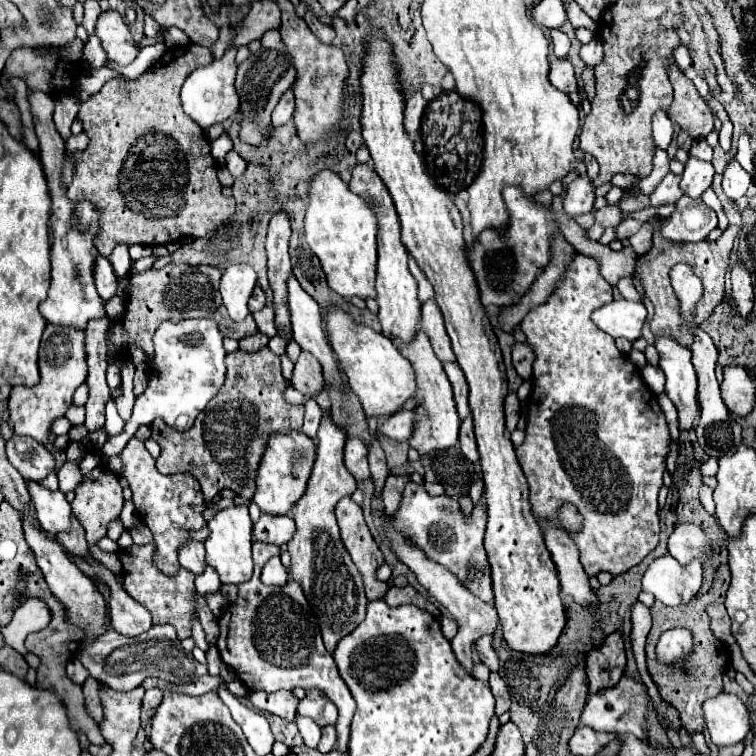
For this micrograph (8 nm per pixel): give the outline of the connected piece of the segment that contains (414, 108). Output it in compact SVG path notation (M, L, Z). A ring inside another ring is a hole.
M419 90L413 92L413 94L407 98L403 124L405 124L405 130L407 130L409 134L419 132L419 128L421 128L421 120L423 120L423 114L425 114L425 108L427 108L427 102L425 102L425 98L421 96Z

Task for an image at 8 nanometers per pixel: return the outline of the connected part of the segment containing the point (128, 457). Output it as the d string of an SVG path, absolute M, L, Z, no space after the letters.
M129 440L125 450L121 452L125 472L123 476L129 480L129 486L133 490L133 504L137 510L137 516L149 526L153 532L153 542L157 546L155 550L155 564L161 572L175 576L179 562L177 562L177 550L183 544L187 536L193 536L197 540L205 540L209 536L209 528L203 520L203 494L199 488L199 482L191 474L159 474L155 468L155 460L145 450L141 440Z

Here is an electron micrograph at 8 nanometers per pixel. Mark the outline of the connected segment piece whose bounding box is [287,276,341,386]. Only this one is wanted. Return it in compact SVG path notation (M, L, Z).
M289 276L287 280L287 304L291 312L293 340L297 340L303 350L311 352L321 362L323 376L327 382L341 386L333 350L323 332L323 318L319 304L307 292L301 292L301 286L297 284L295 276Z

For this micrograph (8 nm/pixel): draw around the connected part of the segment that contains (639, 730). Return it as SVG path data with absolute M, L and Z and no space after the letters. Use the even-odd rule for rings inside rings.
M625 672L623 678L611 686L603 688L597 694L591 694L587 698L585 710L581 714L581 722L595 732L607 732L607 734L633 734L637 738L647 738L647 712L649 712L649 696L643 682L635 680L633 674Z

